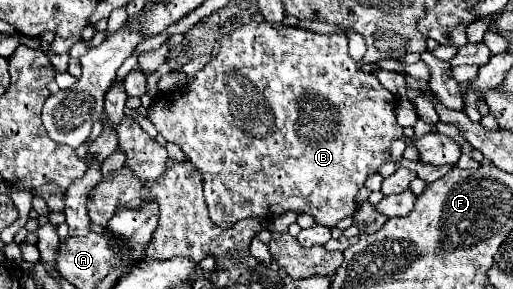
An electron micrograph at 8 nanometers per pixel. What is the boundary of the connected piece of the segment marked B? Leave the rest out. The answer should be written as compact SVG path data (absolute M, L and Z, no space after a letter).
M250 21L234 31L226 33L220 41L220 51L218 55L200 69L194 79L184 85L182 89L170 91L170 93L160 93L154 105L148 109L148 119L156 125L158 133L170 141L176 143L188 157L194 161L194 165L200 169L204 175L204 195L206 203L210 209L210 219L216 225L222 225L224 229L230 229L240 219L248 217L274 217L286 213L286 211L300 211L300 213L310 213L320 225L326 227L336 227L336 223L356 211L356 193L362 189L364 181L378 171L380 165L390 161L390 143L396 137L402 137L402 127L396 123L396 109L398 99L382 87L378 77L364 73L358 69L356 61L348 53L348 37L344 33L332 33L332 35L320 35L314 31L306 31L300 27L286 27L282 23L268 23L268 21Z

